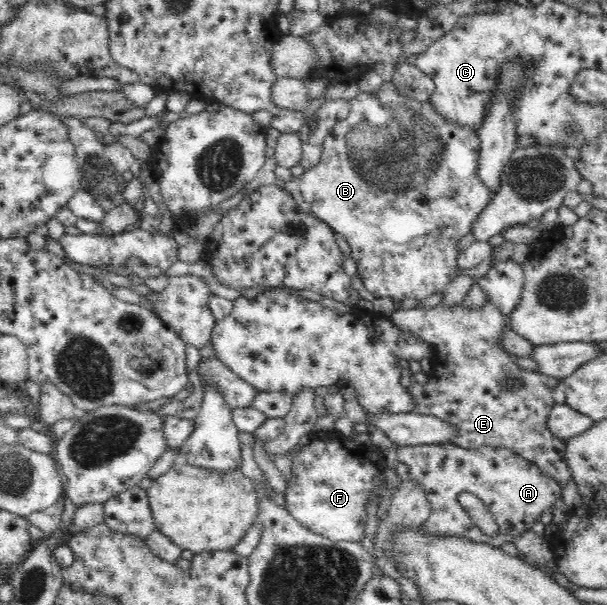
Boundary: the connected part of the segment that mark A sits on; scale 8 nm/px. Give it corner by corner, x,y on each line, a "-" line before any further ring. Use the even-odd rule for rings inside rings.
452,442
419,443
415,446
397,447
401,472
410,478
424,493
429,505
429,517
420,526
430,538
455,536
477,544
489,544
500,548
505,542
521,539
523,533
533,528
535,520
552,510
561,496
557,481
541,472
541,469
507,448
477,448
467,450
-
471,492
481,498
499,525
499,536
491,538
474,525
465,508
459,502
459,494

